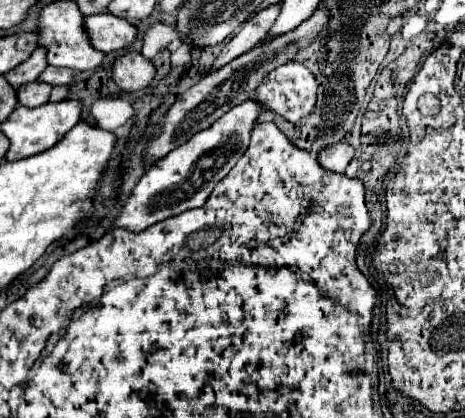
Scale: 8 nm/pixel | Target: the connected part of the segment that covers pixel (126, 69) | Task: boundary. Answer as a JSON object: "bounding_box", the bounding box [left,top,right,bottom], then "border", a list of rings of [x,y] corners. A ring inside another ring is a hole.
{"bounding_box":[112,50,156,92],"border":[[[126,50],[120,58],[114,60],[112,80],[126,92],[146,88],[156,74],[156,68],[140,52]]]}

